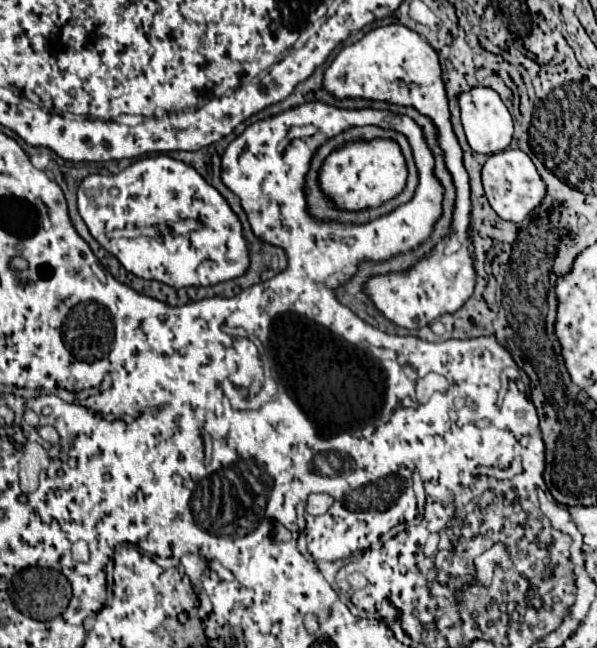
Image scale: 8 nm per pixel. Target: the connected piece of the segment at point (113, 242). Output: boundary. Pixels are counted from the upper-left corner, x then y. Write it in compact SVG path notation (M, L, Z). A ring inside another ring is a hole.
M170 156L140 158L118 173L118 176L86 176L78 186L78 210L98 244L114 254L127 272L145 280L158 280L172 288L212 286L242 276L250 266L242 224L224 196L214 186L210 186L192 166ZM110 188L118 188L117 197L110 194ZM140 260L146 263L134 263Z

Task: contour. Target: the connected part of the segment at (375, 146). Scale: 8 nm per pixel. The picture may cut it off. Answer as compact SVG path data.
M374 138L360 142L344 142L336 150L332 150L320 170L318 170L318 186L332 202L336 210L344 212L360 212L366 208L378 208L390 198L398 196L408 178L406 160L402 156L400 146L394 140Z

